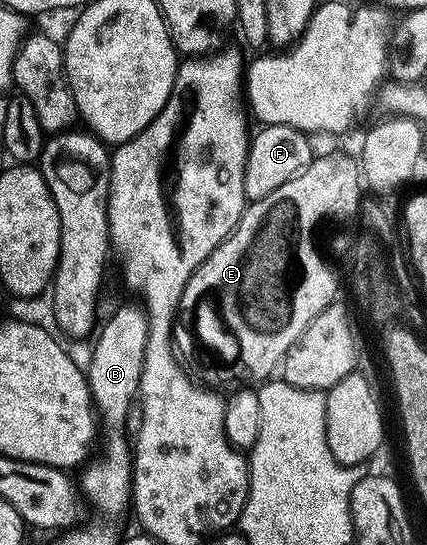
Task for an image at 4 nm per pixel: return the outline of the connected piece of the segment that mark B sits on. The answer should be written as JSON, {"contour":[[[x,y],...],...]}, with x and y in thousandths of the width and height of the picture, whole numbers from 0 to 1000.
{"contour":[[[288,563],[234,602],[230,626],[218,644],[213,673],[204,677],[213,727],[237,767],[237,780],[260,796],[251,802],[251,839],[225,837],[192,862],[190,905],[213,917],[251,949],[279,949],[311,927],[311,824],[297,817],[288,793],[321,736],[328,695],[335,686],[340,644],[347,640],[349,578],[335,565]]]}

